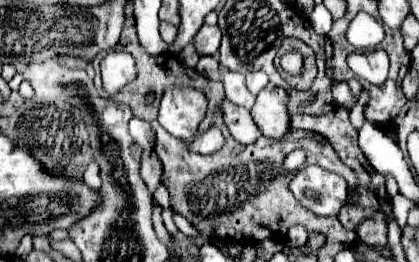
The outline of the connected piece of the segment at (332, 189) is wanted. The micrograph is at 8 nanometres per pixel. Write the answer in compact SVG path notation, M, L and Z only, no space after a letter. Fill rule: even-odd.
M307 165L295 173L289 183L289 191L295 199L299 199L302 207L315 213L315 215L337 215L343 201L347 199L347 181L319 165ZM311 187L319 193L318 201L307 199L303 191Z

